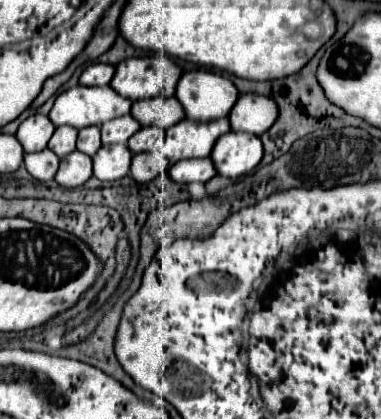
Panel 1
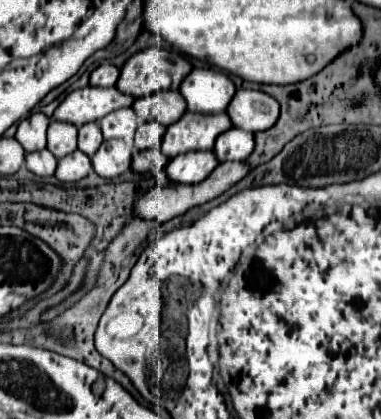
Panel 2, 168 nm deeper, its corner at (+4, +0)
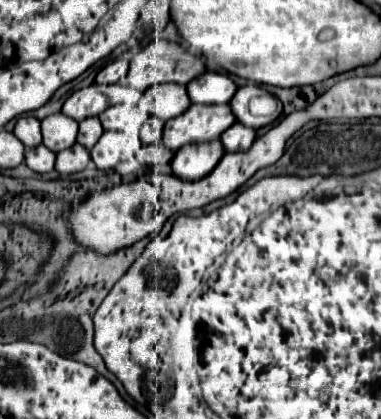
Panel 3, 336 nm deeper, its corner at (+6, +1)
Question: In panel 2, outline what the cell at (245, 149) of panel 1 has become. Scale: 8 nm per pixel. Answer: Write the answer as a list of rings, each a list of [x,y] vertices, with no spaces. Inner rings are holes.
[[[231,127],[223,135],[219,135],[213,151],[221,163],[223,161],[245,161],[251,155],[253,145],[255,143],[253,143],[251,131]]]

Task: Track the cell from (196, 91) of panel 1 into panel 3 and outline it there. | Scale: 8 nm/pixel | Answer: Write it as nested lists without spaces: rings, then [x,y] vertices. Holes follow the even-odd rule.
[[[205,72],[193,78],[193,82],[187,84],[187,90],[193,104],[227,104],[233,98],[237,86],[225,74]]]

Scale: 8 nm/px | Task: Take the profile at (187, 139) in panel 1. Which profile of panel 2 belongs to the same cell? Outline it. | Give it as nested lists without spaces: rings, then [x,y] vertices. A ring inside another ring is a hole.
[[[187,111],[179,121],[167,127],[161,149],[169,159],[187,151],[209,151],[213,149],[217,135],[231,127],[233,123],[225,111],[213,115]]]

